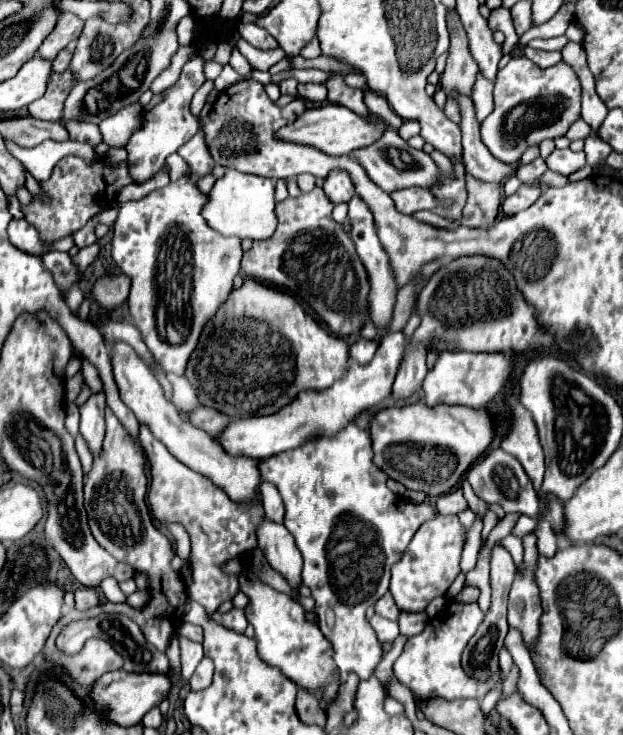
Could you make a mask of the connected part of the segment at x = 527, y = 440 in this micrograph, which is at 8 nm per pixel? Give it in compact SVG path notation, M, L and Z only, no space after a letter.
M513 398L507 400L509 414L511 414L511 434L501 442L501 448L515 456L521 466L525 468L527 476L531 478L535 490L541 496L541 484L545 474L545 456L539 442L537 428L529 416L529 412Z

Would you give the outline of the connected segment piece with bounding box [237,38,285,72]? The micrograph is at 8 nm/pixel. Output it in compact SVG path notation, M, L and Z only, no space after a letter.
M243 38L237 42L237 48L249 60L249 64L255 70L263 70L263 72L267 72L273 64L277 64L281 58L285 58L285 52L281 52L281 48L277 48L277 50L257 50L249 42L245 42Z

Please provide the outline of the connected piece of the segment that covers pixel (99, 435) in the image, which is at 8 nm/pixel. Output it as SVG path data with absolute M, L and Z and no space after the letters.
M93 394L81 408L79 434L83 436L93 458L101 454L101 440L105 440L105 394Z

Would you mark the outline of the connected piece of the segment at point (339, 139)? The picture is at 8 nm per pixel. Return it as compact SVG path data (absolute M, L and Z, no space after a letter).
M323 104L319 108L309 108L305 114L301 114L293 124L281 128L277 132L279 138L297 142L297 144L311 144L315 148L321 148L329 156L343 156L357 148L365 148L381 138L381 134L387 130L387 124L375 116L361 116L341 104Z

